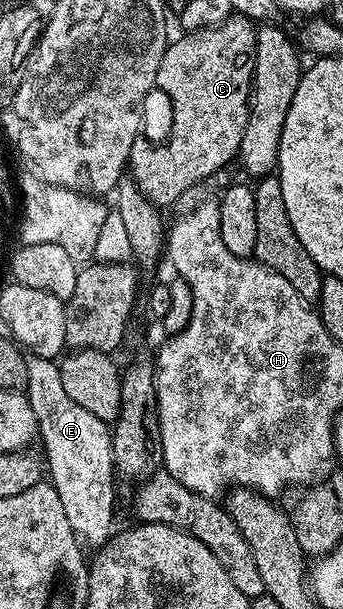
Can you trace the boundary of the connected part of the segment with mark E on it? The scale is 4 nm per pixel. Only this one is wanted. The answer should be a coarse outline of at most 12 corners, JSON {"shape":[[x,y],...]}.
{"shape":[[50,357],[25,392],[49,483],[84,546],[113,536],[112,426]]}

